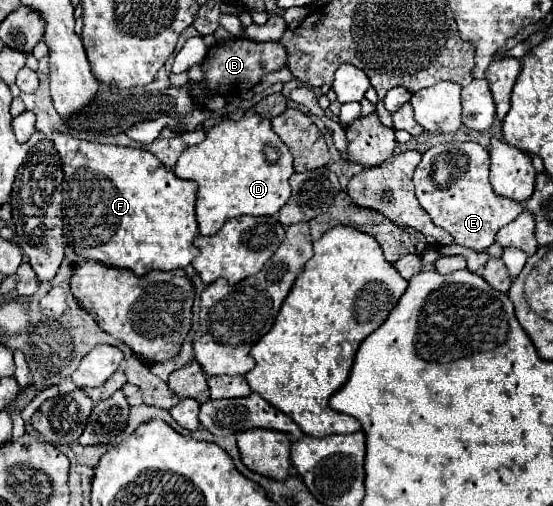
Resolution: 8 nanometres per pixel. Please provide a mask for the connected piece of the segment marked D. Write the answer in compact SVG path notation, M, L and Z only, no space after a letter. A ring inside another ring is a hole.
M253 107L245 111L245 115L239 121L221 121L207 129L205 139L199 145L187 147L177 165L175 175L181 179L191 179L199 185L197 191L197 223L201 235L215 235L227 219L239 217L239 215L275 215L291 197L289 177L293 171L293 157L285 143L279 139L279 135L271 129L271 121L261 117Z

